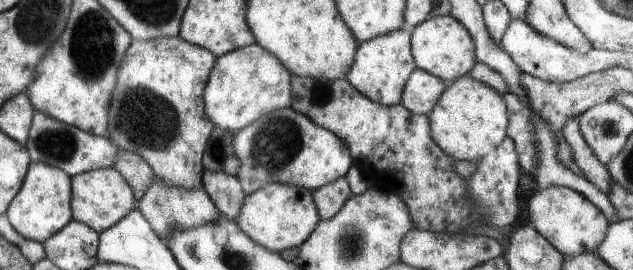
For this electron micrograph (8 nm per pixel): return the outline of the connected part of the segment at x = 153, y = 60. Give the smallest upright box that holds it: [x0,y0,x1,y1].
[108,36,216,188]

